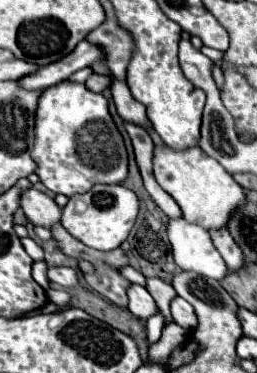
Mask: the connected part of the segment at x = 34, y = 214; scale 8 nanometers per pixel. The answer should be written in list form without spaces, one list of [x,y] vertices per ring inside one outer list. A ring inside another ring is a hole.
[[[27,188],[19,196],[19,204],[21,204],[21,210],[25,212],[25,216],[29,218],[29,222],[33,222],[37,226],[51,228],[53,224],[59,222],[61,208],[45,192],[39,192],[35,188]]]

